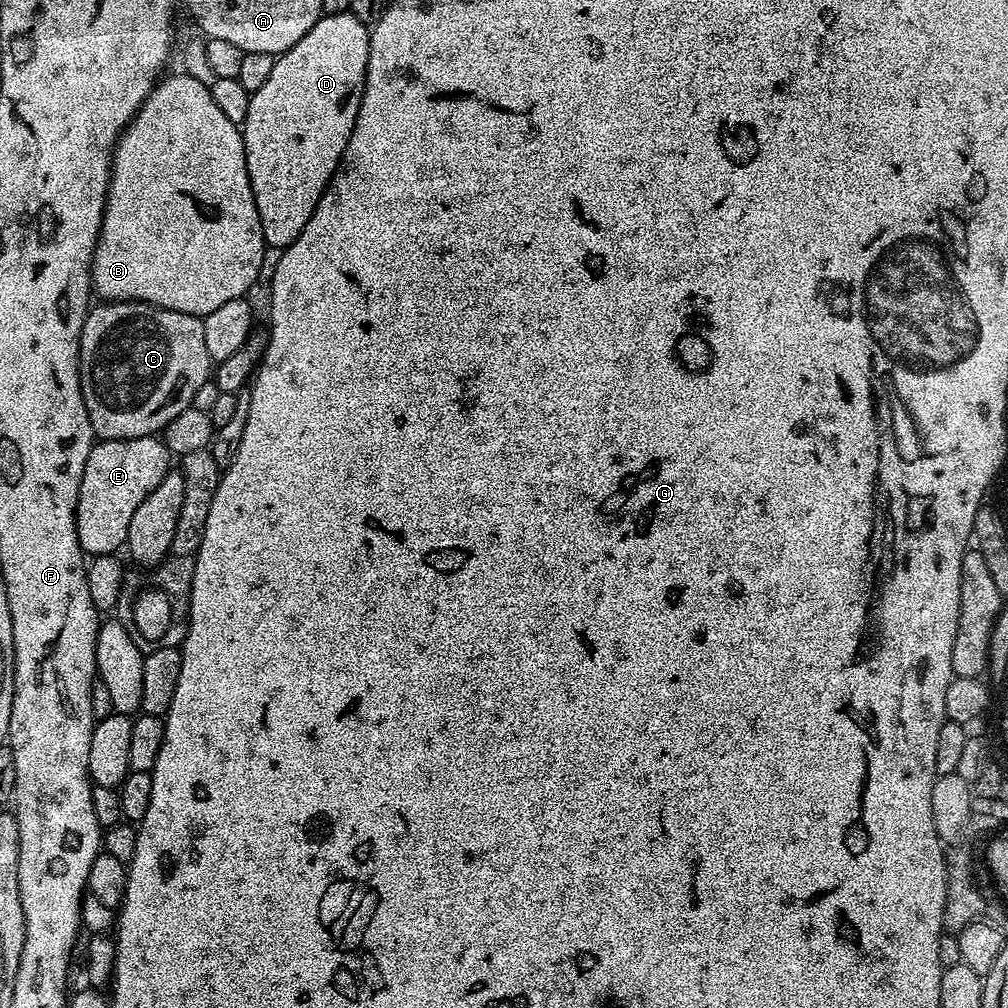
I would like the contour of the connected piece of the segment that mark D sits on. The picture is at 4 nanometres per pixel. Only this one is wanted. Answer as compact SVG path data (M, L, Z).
M350 10L321 16L317 24L310 26L306 38L294 42L290 50L276 57L274 70L262 90L250 95L250 110L246 110L242 125L246 170L254 190L264 242L269 249L283 250L295 242L298 234L302 234L322 198L324 187L331 182L340 164L362 102L370 50L369 35L369 25L363 24Z

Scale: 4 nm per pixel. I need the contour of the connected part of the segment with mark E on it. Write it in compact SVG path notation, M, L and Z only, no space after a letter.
M155 435L139 436L133 440L100 440L93 443L86 458L86 470L82 470L82 486L78 490L76 507L76 533L80 548L89 557L111 556L119 553L127 545L130 517L138 510L138 502L166 478L170 470L170 453L163 439Z

